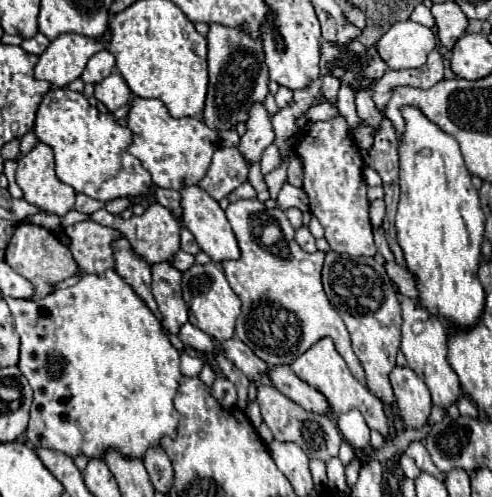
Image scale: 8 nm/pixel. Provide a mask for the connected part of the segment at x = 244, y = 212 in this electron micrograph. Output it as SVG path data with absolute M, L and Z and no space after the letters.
M257 198L231 202L225 214L241 248L239 260L227 260L221 264L233 292L243 300L235 326L237 338L243 340L267 364L281 366L291 364L315 342L329 336L335 340L335 348L347 362L349 372L365 384L365 372L351 350L349 332L321 286L321 264L325 252L303 252L293 240L295 230L285 212L277 208L275 220L275 216Z

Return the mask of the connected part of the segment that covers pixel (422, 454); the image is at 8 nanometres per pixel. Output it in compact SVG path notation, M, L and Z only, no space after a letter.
M411 442L409 446L407 446L407 450L405 450L405 454L407 456L411 456L413 460L415 460L415 464L423 470L423 472L429 472L429 474L433 474L435 478L439 478L439 480L445 480L445 474L443 472L439 472L437 468L435 468L435 464L431 462L431 456L429 456L429 452L427 452L427 448L423 446L423 442Z

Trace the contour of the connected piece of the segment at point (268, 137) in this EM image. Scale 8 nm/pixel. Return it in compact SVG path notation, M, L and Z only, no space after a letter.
M255 104L249 112L249 120L247 120L247 132L241 136L241 144L239 144L239 152L243 154L243 158L247 160L247 164L255 164L261 160L263 150L273 144L275 134L271 128L271 116L265 110L263 104Z

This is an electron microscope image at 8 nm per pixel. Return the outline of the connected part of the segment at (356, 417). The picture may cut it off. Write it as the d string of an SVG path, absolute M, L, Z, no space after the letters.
M349 410L345 414L339 414L337 426L339 426L343 438L355 450L365 450L369 446L369 428L359 410Z

